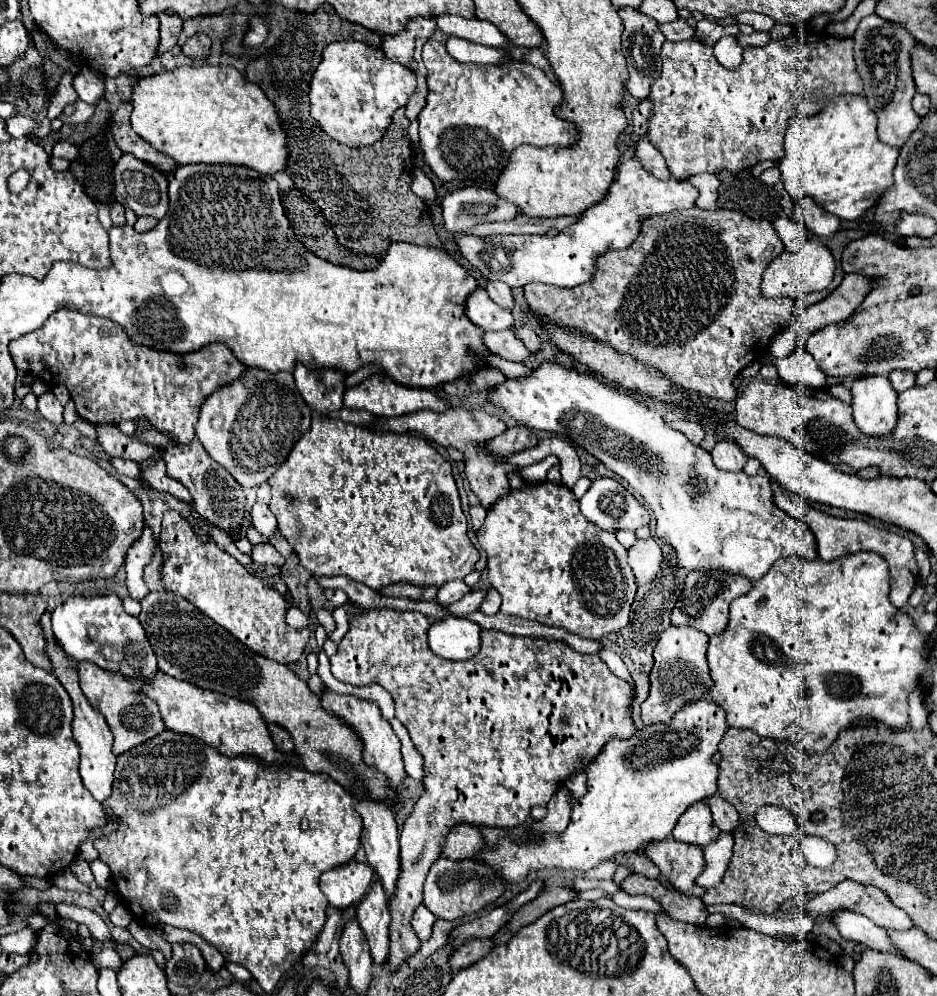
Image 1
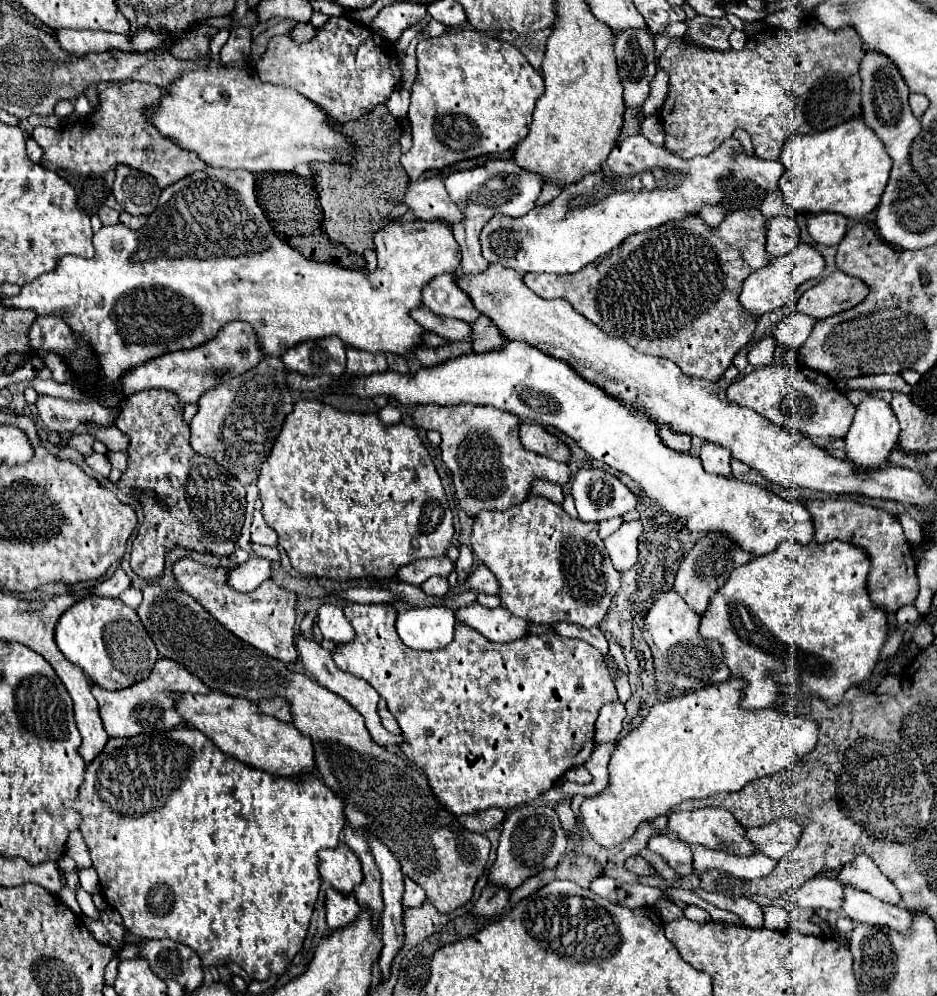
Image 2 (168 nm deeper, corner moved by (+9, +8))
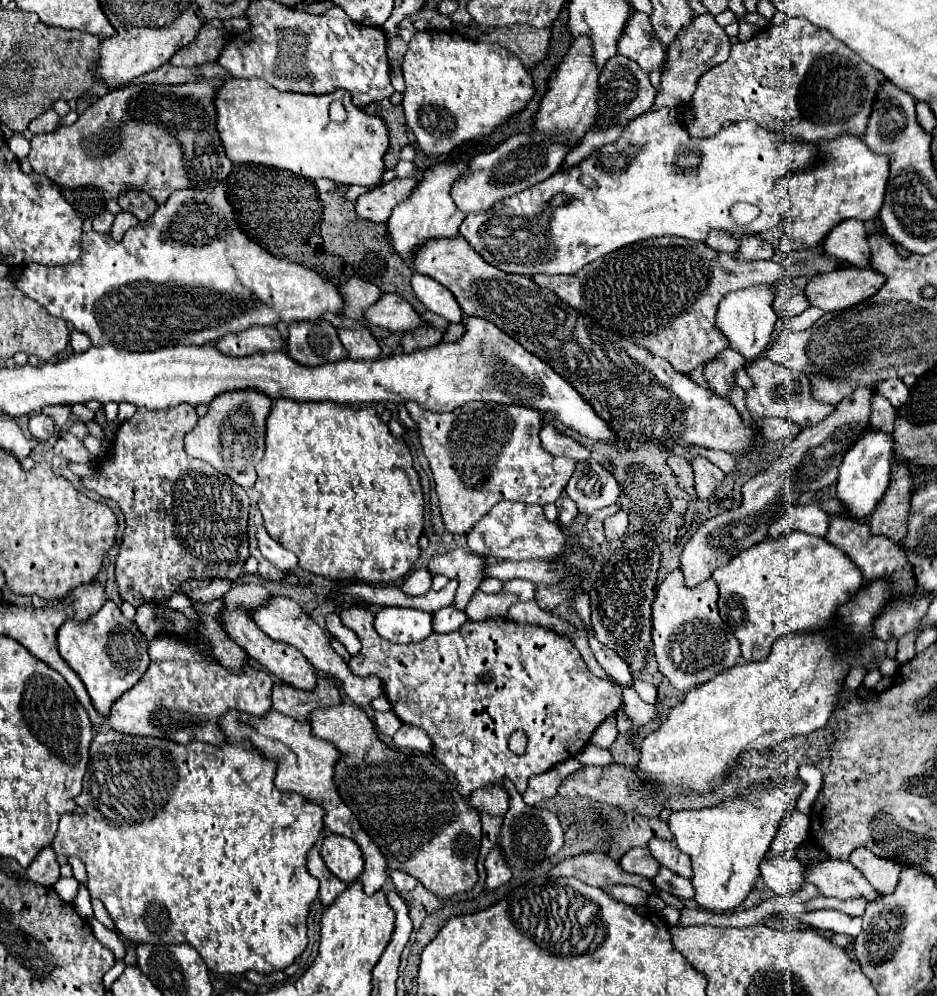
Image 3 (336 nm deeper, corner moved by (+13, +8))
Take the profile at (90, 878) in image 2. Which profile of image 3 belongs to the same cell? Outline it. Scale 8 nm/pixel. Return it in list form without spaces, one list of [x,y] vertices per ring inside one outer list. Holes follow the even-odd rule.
[[[80,886],[78,896],[74,898],[72,904],[74,904],[76,912],[78,912],[82,918],[86,918],[86,920],[92,920],[92,918],[94,918],[94,914],[92,914],[92,906],[90,906],[90,894],[88,894],[86,886]]]

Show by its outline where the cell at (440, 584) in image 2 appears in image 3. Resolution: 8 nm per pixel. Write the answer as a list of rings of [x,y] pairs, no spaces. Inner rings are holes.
[[[414,570],[400,588],[408,596],[422,596],[424,592],[430,590],[430,584],[432,584],[432,576],[428,570]]]

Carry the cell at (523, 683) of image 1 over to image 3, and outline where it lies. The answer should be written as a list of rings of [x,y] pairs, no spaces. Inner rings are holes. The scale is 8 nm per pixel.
[[[356,606],[340,612],[342,624],[362,642],[360,654],[348,662],[350,670],[358,676],[380,676],[396,716],[404,724],[422,728],[432,738],[432,754],[454,772],[458,790],[464,796],[484,784],[502,784],[504,776],[510,778],[522,794],[530,776],[542,774],[556,764],[574,758],[588,744],[596,726],[622,704],[622,688],[608,678],[594,676],[574,644],[554,630],[508,618],[488,618],[468,620],[454,632],[430,634],[426,640],[416,644],[392,644],[380,640],[372,628],[372,616],[370,610]],[[516,730],[522,730],[528,736],[524,756],[516,756],[508,748],[508,738]]]

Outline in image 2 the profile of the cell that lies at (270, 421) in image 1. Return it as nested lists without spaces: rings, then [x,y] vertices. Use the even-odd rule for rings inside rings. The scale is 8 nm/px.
[[[264,358],[256,368],[236,376],[220,388],[208,390],[198,400],[198,412],[190,422],[190,446],[204,456],[214,458],[244,486],[260,474],[262,462],[268,458],[286,416],[294,408],[294,396],[284,380],[280,358]]]

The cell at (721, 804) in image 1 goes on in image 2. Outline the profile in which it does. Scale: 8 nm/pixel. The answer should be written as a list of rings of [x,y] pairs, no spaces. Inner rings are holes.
[[[780,818],[760,828],[744,828],[746,838],[758,848],[758,854],[780,860],[800,842],[800,824],[788,818]]]

